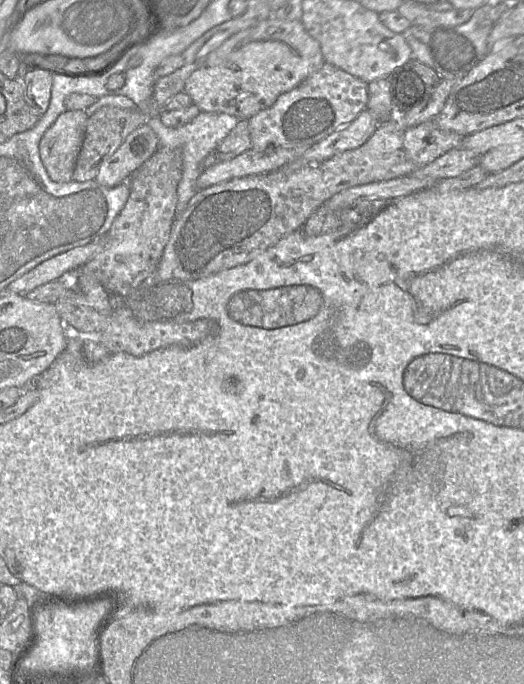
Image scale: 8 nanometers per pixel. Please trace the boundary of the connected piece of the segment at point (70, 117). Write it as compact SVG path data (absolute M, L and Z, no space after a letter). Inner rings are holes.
M66 110L44 133L39 144L39 153L52 181L73 181L72 176L84 140L87 120L88 116L83 110Z

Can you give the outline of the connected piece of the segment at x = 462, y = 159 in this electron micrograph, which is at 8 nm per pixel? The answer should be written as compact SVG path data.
M454 148L410 175L434 178L437 181L457 176L478 165L478 155L465 148Z

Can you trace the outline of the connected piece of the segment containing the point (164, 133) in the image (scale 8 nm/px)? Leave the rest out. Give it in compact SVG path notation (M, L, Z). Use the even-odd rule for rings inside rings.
M200 112L192 121L179 127L167 127L159 117L148 118L148 124L158 136L159 147L177 150L182 156L182 177L177 189L176 216L186 209L198 190L197 179L204 170L204 159L221 144L238 122L239 119L235 116L217 112Z

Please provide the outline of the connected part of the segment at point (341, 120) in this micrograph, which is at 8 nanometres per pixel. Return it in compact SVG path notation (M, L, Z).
M325 62L300 85L281 94L271 107L248 120L251 149L259 152L272 151L276 147L309 149L353 121L366 109L367 102L366 82Z

